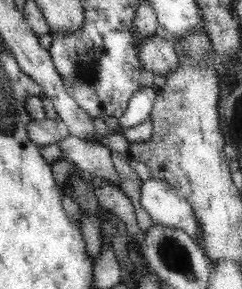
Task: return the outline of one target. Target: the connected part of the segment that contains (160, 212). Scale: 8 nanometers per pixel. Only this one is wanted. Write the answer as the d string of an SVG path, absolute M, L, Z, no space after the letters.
M151 178L141 185L140 202L153 222L184 231L197 244L197 218L185 196L175 187Z

